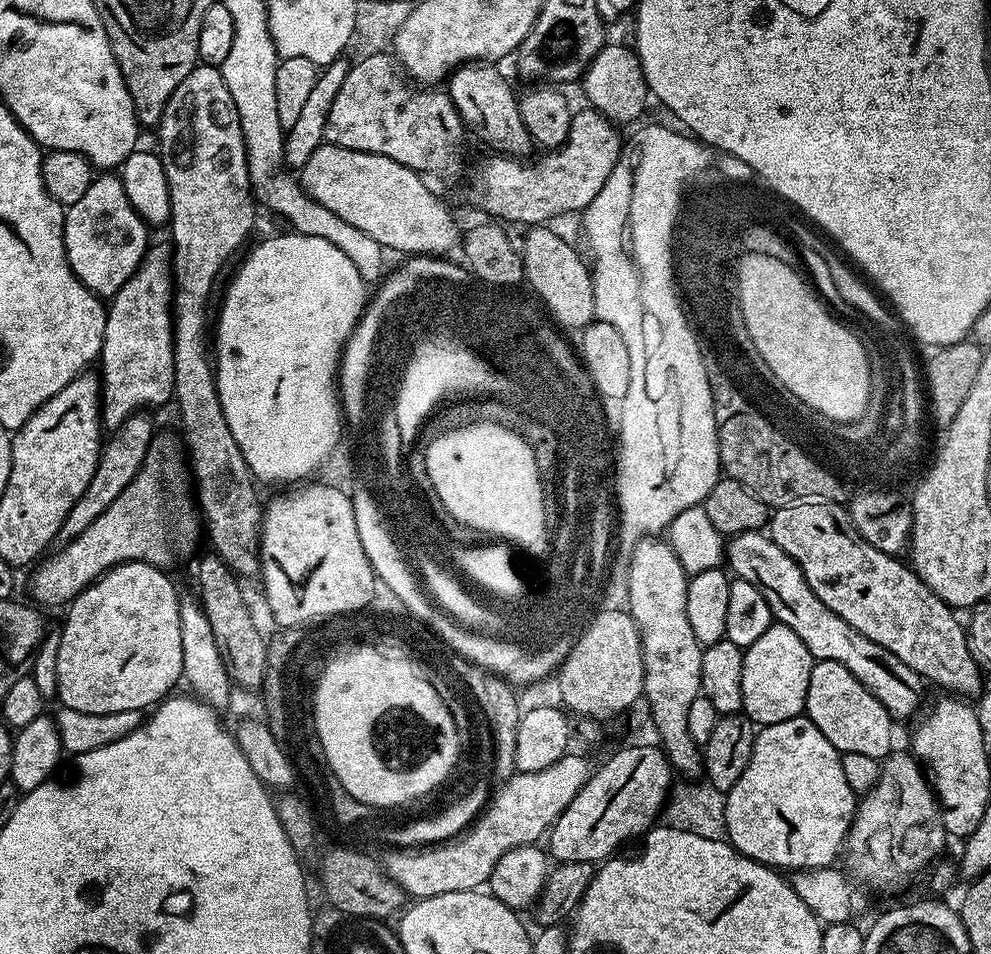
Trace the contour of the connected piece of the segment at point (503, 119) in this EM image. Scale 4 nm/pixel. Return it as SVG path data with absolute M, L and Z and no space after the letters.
M469 62L461 64L446 81L446 91L454 102L465 125L472 128L486 143L500 154L513 158L524 158L534 141L523 124L520 113L518 92L508 85L508 80L499 72L499 67L488 62Z

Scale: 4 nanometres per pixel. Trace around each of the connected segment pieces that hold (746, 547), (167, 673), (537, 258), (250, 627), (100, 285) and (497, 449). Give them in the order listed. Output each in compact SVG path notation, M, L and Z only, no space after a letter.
M759 531L731 537L726 544L726 564L733 573L736 571L739 579L762 590L762 598L766 598L773 617L806 642L806 650L810 650L813 661L825 660L846 666L846 670L850 670L850 674L854 674L854 678L858 678L858 682L862 682L862 686L866 686L866 690L870 690L870 694L874 694L874 698L878 698L878 702L882 702L882 706L886 706L888 713L897 721L908 720L921 711L926 681L910 670L902 658L894 658L886 646L870 642L870 638L858 634L854 626L838 618L838 614L834 614L834 610L830 610L830 606L826 606L826 602L810 590L798 562L794 562L786 550L779 548L771 535Z
M132 560L128 564L120 564L116 568L99 576L89 584L67 605L68 617L64 620L64 628L59 629L60 645L58 646L58 690L56 695L59 703L70 710L78 710L82 714L114 714L122 710L138 710L143 713L160 703L173 691L176 683L181 683L183 674L182 662L182 629L179 625L179 600L181 593L176 590L176 584L168 577L169 573L163 568L152 564L143 564Z
M532 226L525 231L528 233L522 243L524 278L527 287L536 291L537 298L541 300L539 303L546 309L547 315L561 329L583 330L596 315L592 274L585 257L583 260L558 233L550 229L548 226Z
M215 554L204 557L198 566L198 597L216 638L230 681L239 689L257 691L263 687L267 641L258 635L242 599L240 582L235 572Z
M100 174L93 179L90 190L78 198L78 202L67 205L64 214L64 249L68 255L68 265L72 273L92 292L101 298L115 296L117 290L140 268L144 255L148 253L150 228L136 213L135 206L126 196L121 177L116 174Z
M473 422L456 427L454 431L433 439L433 444L424 452L423 471L435 485L443 511L448 512L460 524L476 532L489 532L501 536L509 545L517 544L528 552L547 553L550 548L548 516L544 513L546 495L536 456L531 446L518 433L497 423Z

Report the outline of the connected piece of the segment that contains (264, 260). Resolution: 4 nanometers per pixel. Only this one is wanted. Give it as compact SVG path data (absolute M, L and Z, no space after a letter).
M287 234L288 236L272 236L269 240L264 240L248 257L244 260L244 265L236 272L236 277L232 280L232 285L228 288L228 293L224 296L224 306L220 310L220 321L215 321L214 324L214 371L216 374L216 389L220 395L220 401L222 402L222 410L224 411L224 417L226 422L230 426L230 434L234 434L234 442L238 442L238 446L242 450L242 454L246 458L248 468L252 471L252 475L256 477L257 481L263 482L264 480L268 484L288 484L284 486L292 486L297 482L307 481L324 463L328 460L328 455L336 448L336 443L340 440L340 428L342 432L342 405L341 397L338 395L338 369L341 365L341 352L344 351L344 346L348 341L348 337L354 332L357 324L357 320L364 314L366 301L369 299L370 292L367 292L366 282L362 278L362 274L358 270L358 266L354 266L354 262L350 260L342 252L338 250L338 246L334 246L334 242L326 242L326 238L314 238L313 236L301 236L299 234Z

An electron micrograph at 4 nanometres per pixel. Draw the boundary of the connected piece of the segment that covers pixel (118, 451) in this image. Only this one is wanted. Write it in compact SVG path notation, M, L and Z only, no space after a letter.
M147 411L138 412L131 416L130 419L117 429L103 445L100 461L94 470L94 478L90 480L90 486L86 488L82 498L78 500L66 516L66 522L62 522L60 527L59 539L67 542L78 538L80 534L110 507L110 502L134 482L142 462L146 462L146 454L150 450L150 442L154 435L152 429L152 420Z

